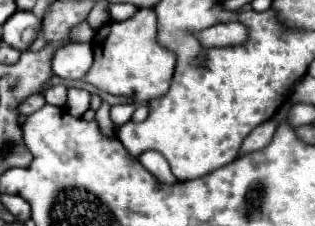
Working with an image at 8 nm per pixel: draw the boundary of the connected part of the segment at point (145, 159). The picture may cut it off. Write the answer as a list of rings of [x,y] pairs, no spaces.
[[[147,151],[143,153],[138,160],[140,160],[140,164],[142,164],[146,170],[150,170],[158,180],[162,180],[162,182],[176,182],[174,174],[170,172],[170,166],[168,166],[166,158],[164,158],[160,152]]]

